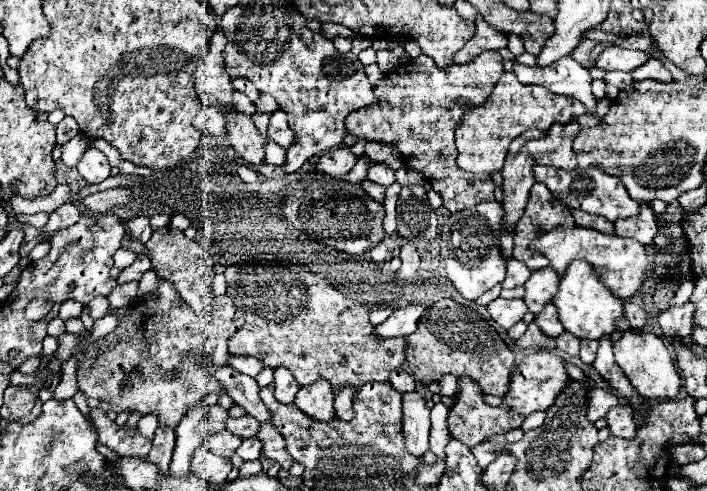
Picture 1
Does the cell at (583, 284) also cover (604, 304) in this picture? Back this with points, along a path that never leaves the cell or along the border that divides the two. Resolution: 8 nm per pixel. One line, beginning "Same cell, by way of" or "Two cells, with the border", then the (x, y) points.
Same cell, by way of (589, 299)

